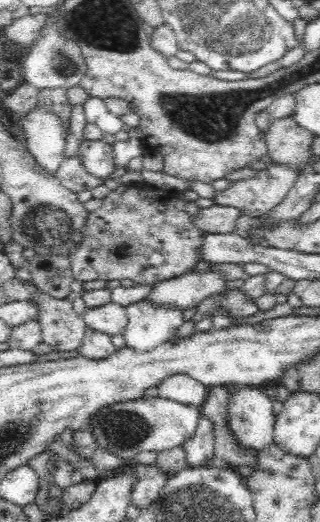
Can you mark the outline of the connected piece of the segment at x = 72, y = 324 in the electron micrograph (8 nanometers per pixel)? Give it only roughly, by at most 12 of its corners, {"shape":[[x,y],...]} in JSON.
{"shape":[[40,292],[42,341],[79,350],[87,324],[67,299]]}

